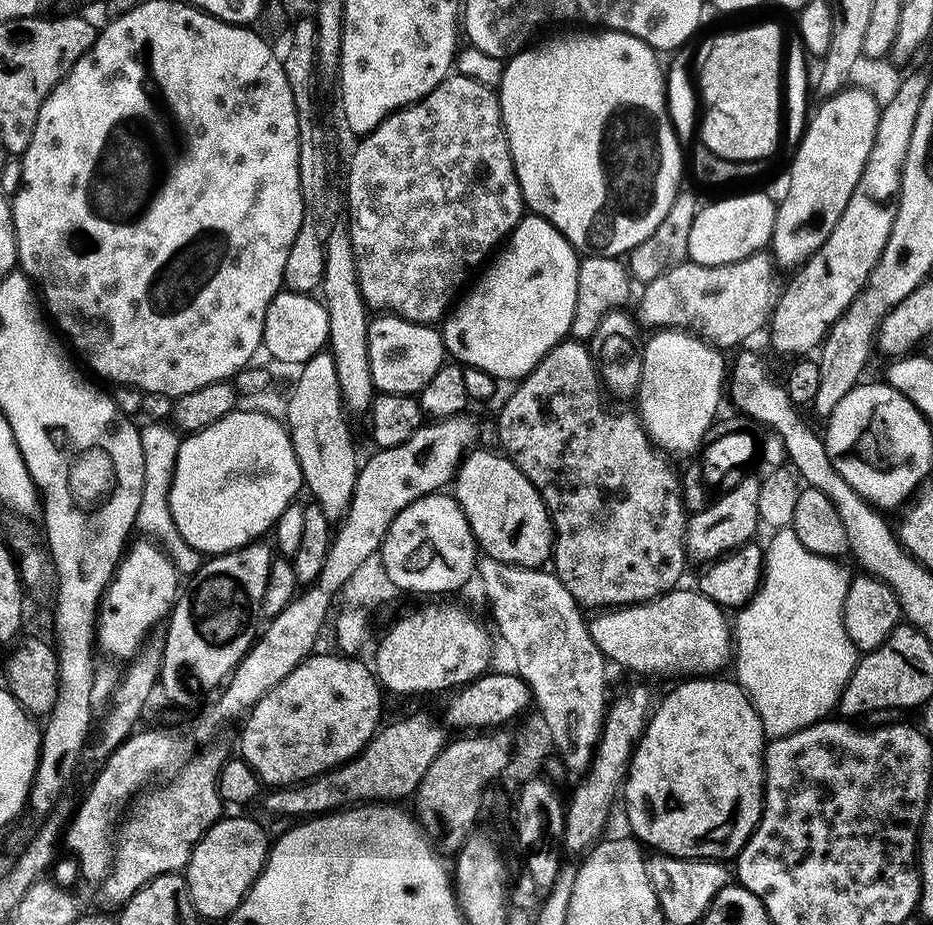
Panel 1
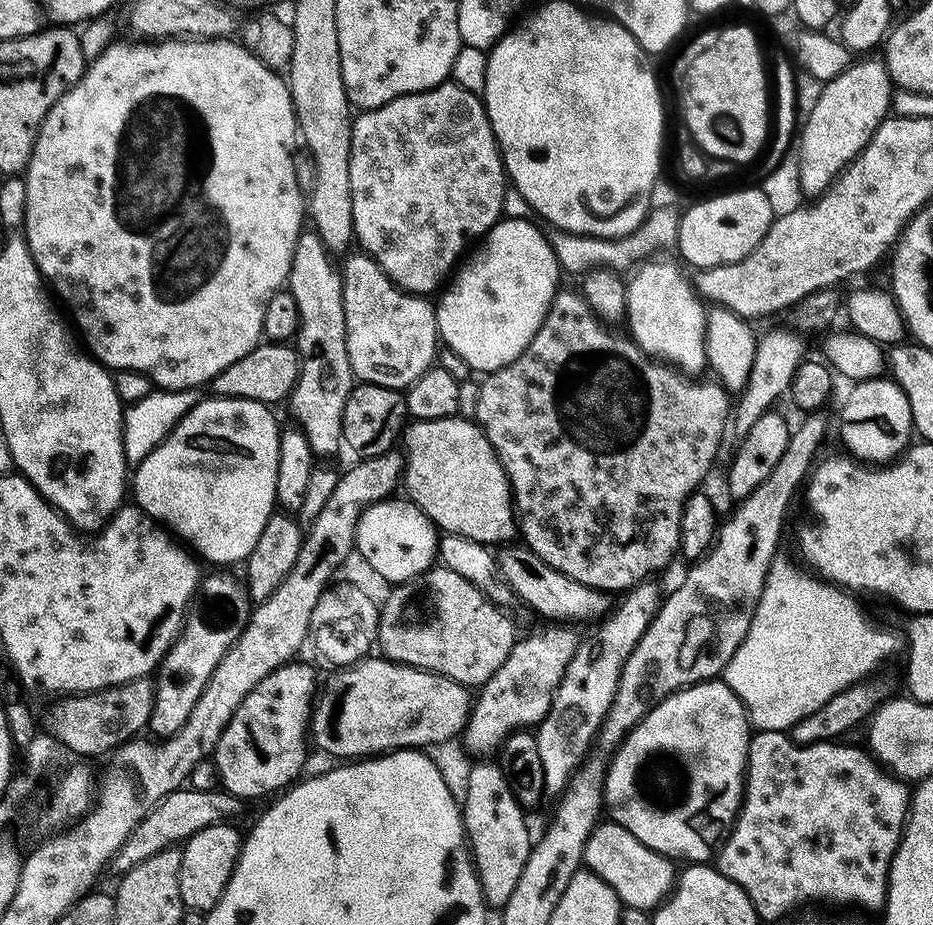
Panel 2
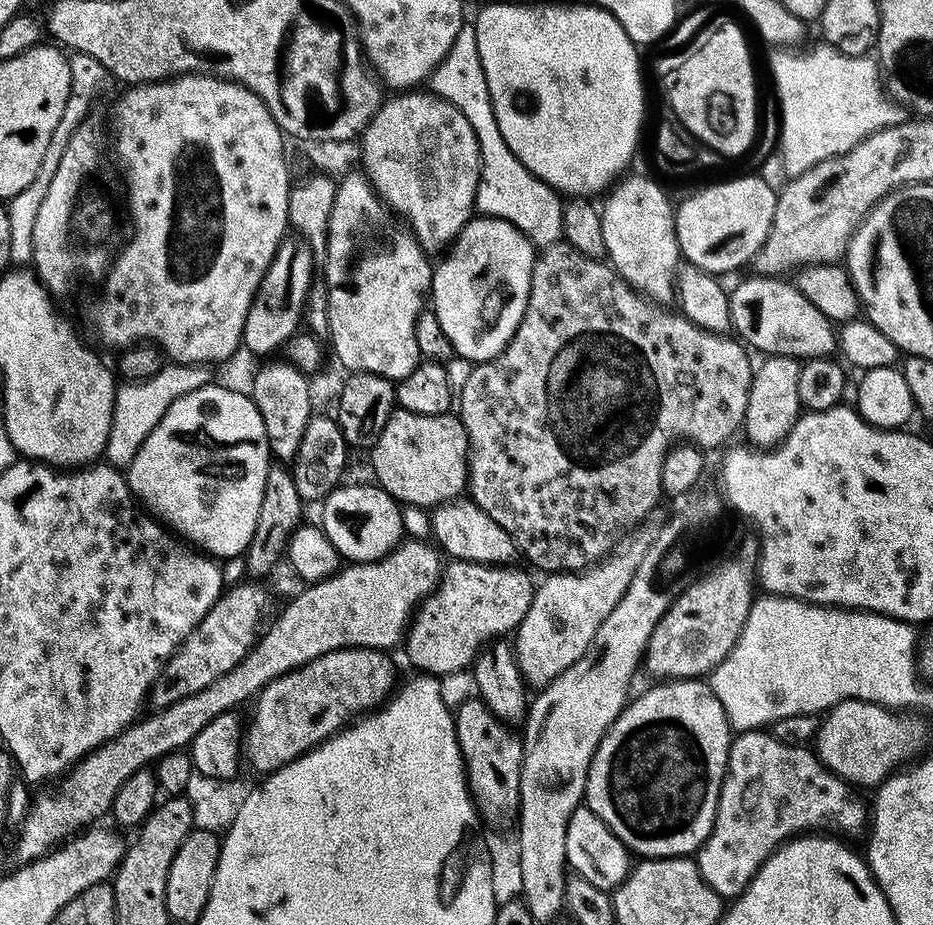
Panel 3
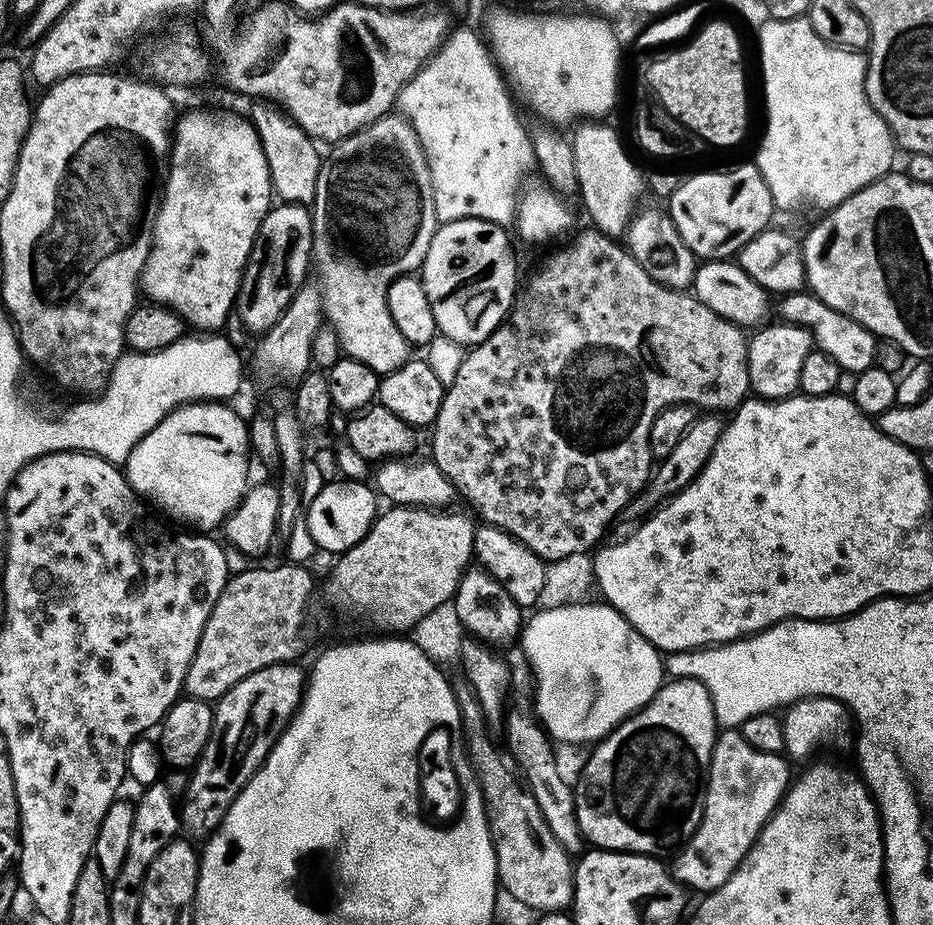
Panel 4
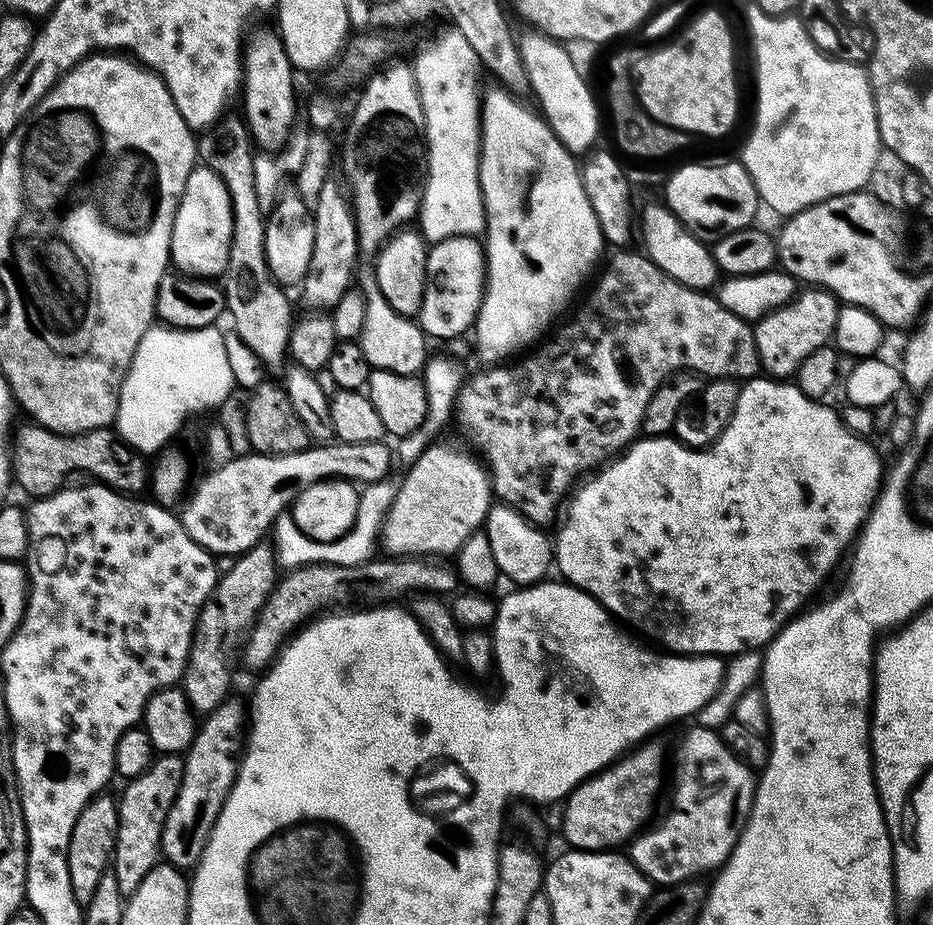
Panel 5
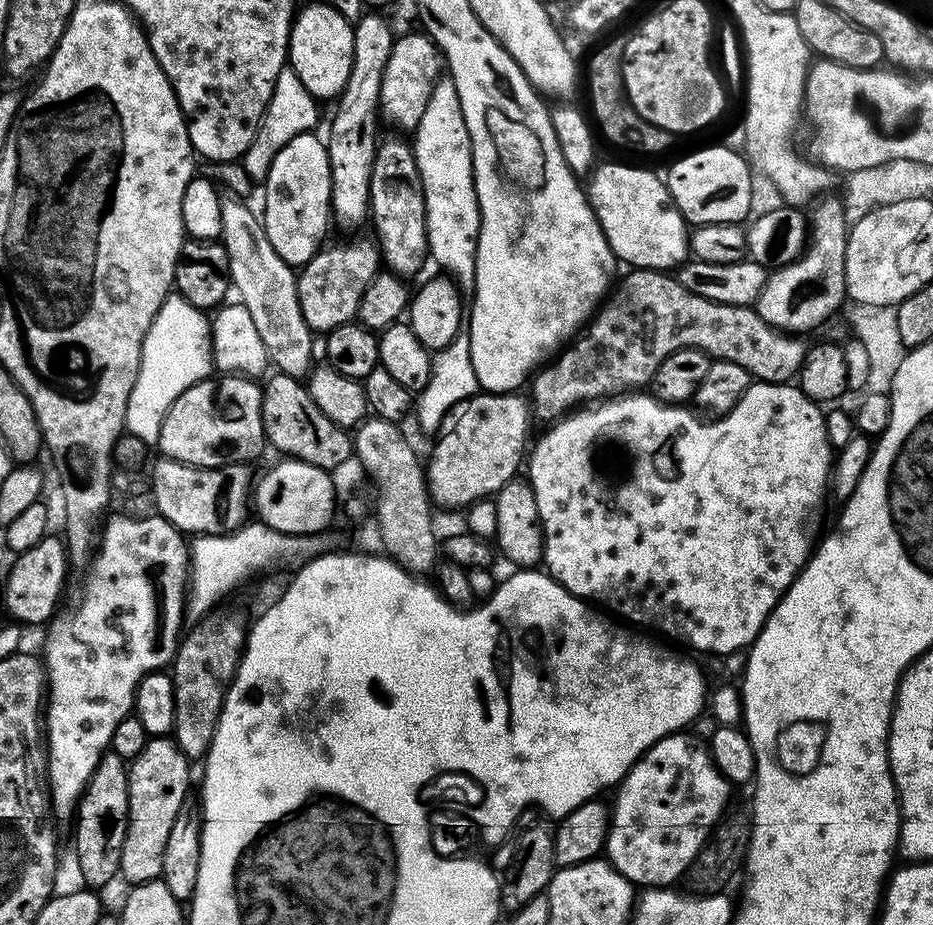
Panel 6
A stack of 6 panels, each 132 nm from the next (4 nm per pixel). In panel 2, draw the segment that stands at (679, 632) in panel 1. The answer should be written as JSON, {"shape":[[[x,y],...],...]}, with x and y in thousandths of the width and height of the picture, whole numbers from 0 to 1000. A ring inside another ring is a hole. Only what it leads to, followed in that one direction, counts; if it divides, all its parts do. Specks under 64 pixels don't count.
{"shape":[[[549,586],[537,591],[531,598],[532,606],[536,611],[536,622],[541,630],[549,637],[552,645],[563,649],[572,661],[579,666],[584,666],[587,672],[617,672],[625,666],[631,666],[637,672],[653,661],[653,641],[643,639],[642,636],[633,636],[615,625],[607,625],[594,612],[581,608],[577,599],[572,599],[565,590]],[[557,591],[557,592],[556,592]]]}

